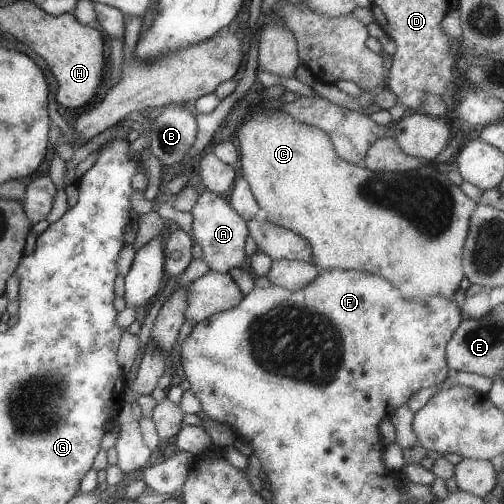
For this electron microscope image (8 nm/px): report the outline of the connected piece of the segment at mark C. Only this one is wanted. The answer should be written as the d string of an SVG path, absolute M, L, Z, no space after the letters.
M263 104L255 106L252 112L248 113L249 117L240 120L232 129L237 135L240 147L238 173L248 181L259 207L266 210L268 222L303 235L312 246L312 263L320 266L322 272L334 269L362 268L370 274L380 275L382 278L388 279L388 282L394 283L407 299L430 298L430 296L454 299L454 294L458 291L460 280L462 280L463 250L471 232L471 218L475 214L477 203L448 178L447 170L438 172L438 170L430 168L428 164L421 168L418 167L416 170L395 173L368 170L361 164L346 162L340 158L327 131L296 122L291 115L280 112L278 107L275 107L272 113L266 113L263 107L265 107Z

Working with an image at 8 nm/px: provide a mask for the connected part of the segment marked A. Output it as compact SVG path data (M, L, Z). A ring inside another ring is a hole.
M205 191L198 197L191 210L193 214L193 239L203 250L203 260L208 264L209 270L222 273L230 272L232 268L240 268L248 263L248 256L244 246L249 230L245 221L231 206L227 196Z

